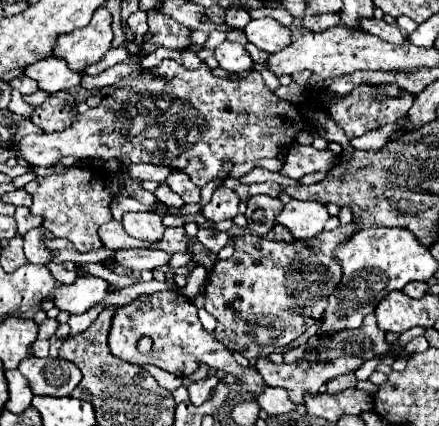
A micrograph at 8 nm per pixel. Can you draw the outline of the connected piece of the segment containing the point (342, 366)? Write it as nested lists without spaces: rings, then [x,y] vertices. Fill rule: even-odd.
[[[268,358],[256,360],[256,370],[262,374],[268,386],[280,386],[290,392],[290,400],[294,404],[302,404],[304,392],[316,394],[318,388],[336,378],[338,374],[354,372],[362,364],[360,358],[336,358],[332,362],[310,364],[308,370],[302,370],[296,364],[274,364]]]

